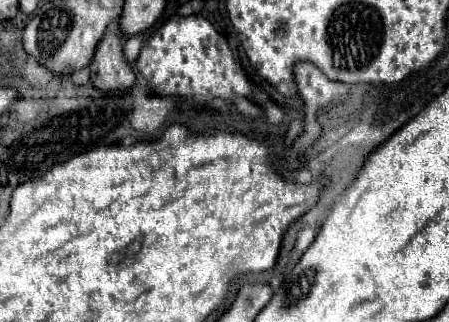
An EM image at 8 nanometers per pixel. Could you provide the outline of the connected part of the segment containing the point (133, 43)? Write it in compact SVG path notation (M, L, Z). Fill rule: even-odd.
M135 35L135 37L129 37L127 41L125 41L125 47L127 47L127 53L125 53L125 61L129 61L129 63L133 63L135 59L137 59L137 55L139 55L139 51L141 51L141 45L143 45L143 35Z

